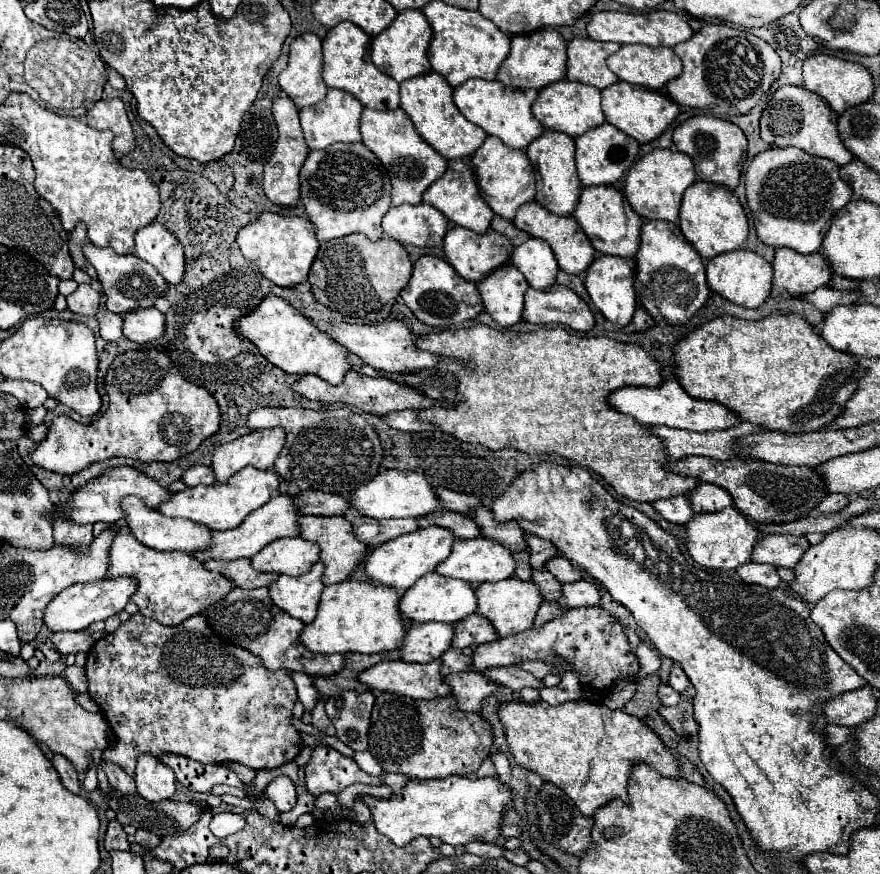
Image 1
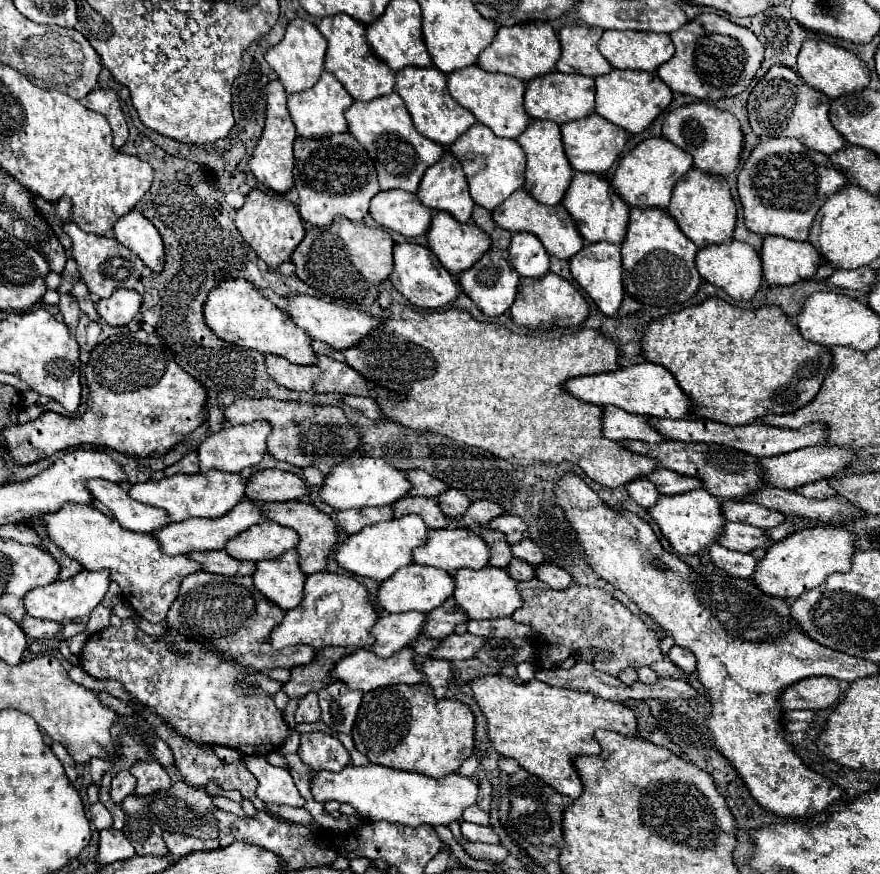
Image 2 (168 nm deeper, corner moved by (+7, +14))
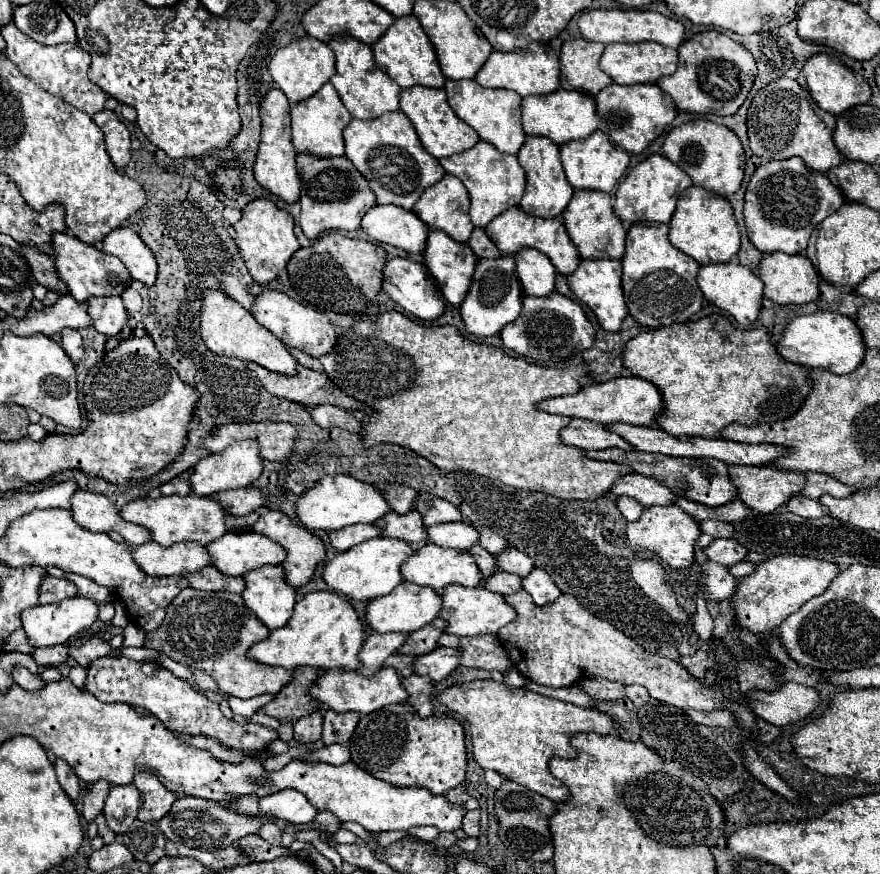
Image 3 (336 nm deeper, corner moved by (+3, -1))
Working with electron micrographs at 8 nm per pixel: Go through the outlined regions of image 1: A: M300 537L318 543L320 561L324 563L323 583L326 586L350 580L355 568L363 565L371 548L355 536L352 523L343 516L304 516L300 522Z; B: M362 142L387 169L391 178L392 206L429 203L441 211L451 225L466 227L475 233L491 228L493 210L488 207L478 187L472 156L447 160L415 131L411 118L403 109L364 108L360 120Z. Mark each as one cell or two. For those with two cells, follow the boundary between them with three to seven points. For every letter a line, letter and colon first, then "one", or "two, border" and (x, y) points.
A: one
B: two, border (448, 160), (442, 175), (423, 192), (421, 196), (422, 201)

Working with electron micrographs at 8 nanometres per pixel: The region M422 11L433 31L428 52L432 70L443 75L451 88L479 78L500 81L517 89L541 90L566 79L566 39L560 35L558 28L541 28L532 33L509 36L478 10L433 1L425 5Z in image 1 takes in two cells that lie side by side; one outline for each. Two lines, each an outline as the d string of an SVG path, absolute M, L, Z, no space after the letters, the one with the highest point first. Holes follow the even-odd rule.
M433 1L425 5L422 11L433 31L428 52L432 70L443 75L451 88L475 78L496 80L499 67L507 59L511 49L509 35L499 30L478 10L461 9L442 1Z
M541 28L510 38L511 49L507 59L499 67L496 81L517 89L541 90L549 84L566 79L566 39L560 35L558 28Z

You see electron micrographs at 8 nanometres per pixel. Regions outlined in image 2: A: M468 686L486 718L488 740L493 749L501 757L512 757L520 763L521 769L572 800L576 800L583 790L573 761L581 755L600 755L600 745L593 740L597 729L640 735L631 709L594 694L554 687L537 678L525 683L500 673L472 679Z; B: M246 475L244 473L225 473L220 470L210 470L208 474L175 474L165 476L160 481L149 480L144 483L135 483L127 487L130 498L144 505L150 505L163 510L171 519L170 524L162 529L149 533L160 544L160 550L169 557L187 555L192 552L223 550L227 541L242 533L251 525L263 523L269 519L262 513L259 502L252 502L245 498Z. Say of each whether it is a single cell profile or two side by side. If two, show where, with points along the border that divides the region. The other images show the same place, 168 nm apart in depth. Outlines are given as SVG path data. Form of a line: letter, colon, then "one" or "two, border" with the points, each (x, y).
A: one
B: two, border (244, 498), (227, 512), (216, 518), (193, 517), (171, 522)

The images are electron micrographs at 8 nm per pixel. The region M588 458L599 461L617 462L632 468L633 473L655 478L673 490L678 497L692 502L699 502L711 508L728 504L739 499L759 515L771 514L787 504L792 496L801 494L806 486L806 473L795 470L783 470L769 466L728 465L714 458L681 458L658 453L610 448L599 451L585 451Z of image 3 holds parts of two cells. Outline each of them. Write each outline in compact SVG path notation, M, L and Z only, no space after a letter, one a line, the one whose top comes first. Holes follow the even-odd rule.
M621 448L585 451L585 455L593 460L624 464L626 467L632 468L633 473L643 474L662 482L670 490L673 490L678 497L699 502L711 508L717 508L723 506L723 504L728 504L731 500L738 499L738 489L730 480L729 465L714 458L681 458L641 452L636 449L626 452Z
M729 465L729 475L732 483L738 489L738 499L747 504L759 515L771 514L787 504L792 496L801 494L802 489L806 486L806 473L795 470L783 470L775 468L774 465L769 466L745 466L745 465Z

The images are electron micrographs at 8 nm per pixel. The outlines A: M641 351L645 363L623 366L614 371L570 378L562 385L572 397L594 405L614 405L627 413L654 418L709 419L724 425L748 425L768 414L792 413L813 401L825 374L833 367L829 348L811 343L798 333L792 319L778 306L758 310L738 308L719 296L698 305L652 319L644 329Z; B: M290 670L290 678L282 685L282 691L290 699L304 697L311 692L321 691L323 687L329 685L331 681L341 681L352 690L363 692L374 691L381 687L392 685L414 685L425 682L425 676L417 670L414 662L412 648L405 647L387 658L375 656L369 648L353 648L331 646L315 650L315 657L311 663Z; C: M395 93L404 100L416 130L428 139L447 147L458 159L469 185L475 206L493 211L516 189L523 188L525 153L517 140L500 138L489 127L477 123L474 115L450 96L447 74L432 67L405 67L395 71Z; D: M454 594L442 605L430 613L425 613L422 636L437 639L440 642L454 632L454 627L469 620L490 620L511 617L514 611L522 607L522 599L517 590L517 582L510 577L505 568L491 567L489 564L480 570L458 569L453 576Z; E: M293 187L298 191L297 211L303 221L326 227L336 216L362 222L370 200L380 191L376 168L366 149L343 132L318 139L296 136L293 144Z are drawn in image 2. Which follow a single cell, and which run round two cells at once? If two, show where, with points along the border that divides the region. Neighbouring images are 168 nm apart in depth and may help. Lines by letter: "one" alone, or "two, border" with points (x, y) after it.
A: two, border (646, 362), (655, 362), (663, 366), (671, 374), (679, 388), (688, 397), (693, 417)
B: two, border (355, 650), (350, 654), (342, 656), (331, 667), (330, 675), (333, 680)
C: two, border (476, 123), (461, 134), (447, 147)
D: two, border (453, 597), (453, 601), (466, 615), (468, 620)
E: one

